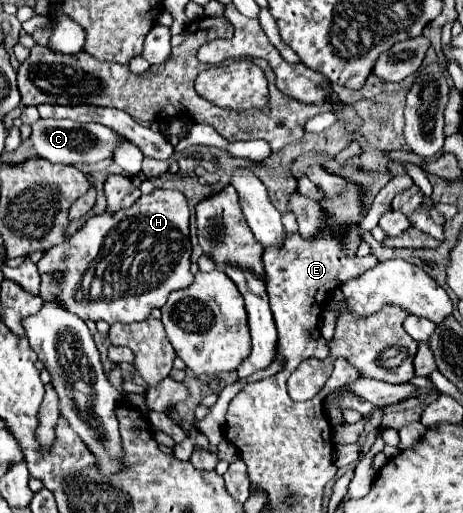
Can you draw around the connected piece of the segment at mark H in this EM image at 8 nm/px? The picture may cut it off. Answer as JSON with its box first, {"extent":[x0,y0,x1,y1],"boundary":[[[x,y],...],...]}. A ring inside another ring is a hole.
{"extent":[38,189,192,323],"boundary":[[[154,189],[148,195],[142,195],[132,207],[120,209],[116,213],[100,213],[94,217],[88,217],[84,225],[74,233],[68,235],[64,243],[56,245],[54,249],[48,249],[44,257],[38,261],[38,273],[42,277],[40,283],[40,297],[44,301],[50,301],[58,295],[64,309],[70,313],[76,313],[84,321],[106,321],[106,323],[136,323],[150,317],[154,307],[162,307],[168,299],[168,295],[176,289],[184,289],[188,283],[192,283],[190,273],[190,237],[188,237],[188,219],[190,209],[186,203],[186,197],[180,191],[166,191],[166,189]],[[60,271],[62,281],[56,289],[54,273]],[[88,271],[94,271],[94,279],[90,287],[84,287],[84,275]]]}

